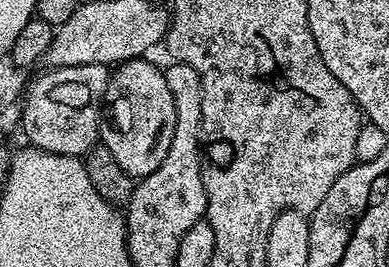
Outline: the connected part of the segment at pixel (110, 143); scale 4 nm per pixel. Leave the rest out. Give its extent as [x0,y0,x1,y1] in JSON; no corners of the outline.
[100,57,176,181]

